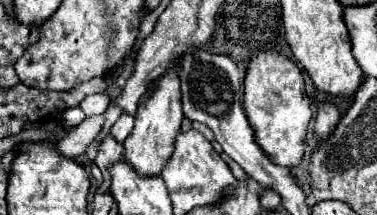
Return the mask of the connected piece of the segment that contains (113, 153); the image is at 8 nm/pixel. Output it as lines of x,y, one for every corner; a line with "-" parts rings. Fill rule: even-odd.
107,136
101,146
99,146
99,152
97,152
97,158
93,160
99,170
103,172
103,182
97,186
97,192
109,192
109,186
111,186
111,174
109,174
109,168
117,162
123,160
123,144
115,142
111,136

